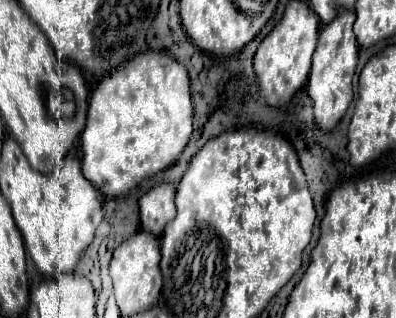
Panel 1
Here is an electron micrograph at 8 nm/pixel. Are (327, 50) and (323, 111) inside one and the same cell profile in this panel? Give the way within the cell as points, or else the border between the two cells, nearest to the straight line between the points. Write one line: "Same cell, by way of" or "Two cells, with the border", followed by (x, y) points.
Same cell, by way of (316, 77)

